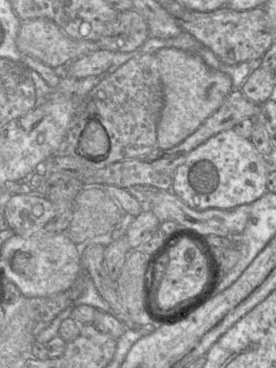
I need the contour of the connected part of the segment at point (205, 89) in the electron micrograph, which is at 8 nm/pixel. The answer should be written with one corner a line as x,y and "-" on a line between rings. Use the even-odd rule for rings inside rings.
162,48
155,53
162,82
163,107
157,123
160,150
171,149
194,133
224,103
233,91
231,78
208,67
199,55
175,48

